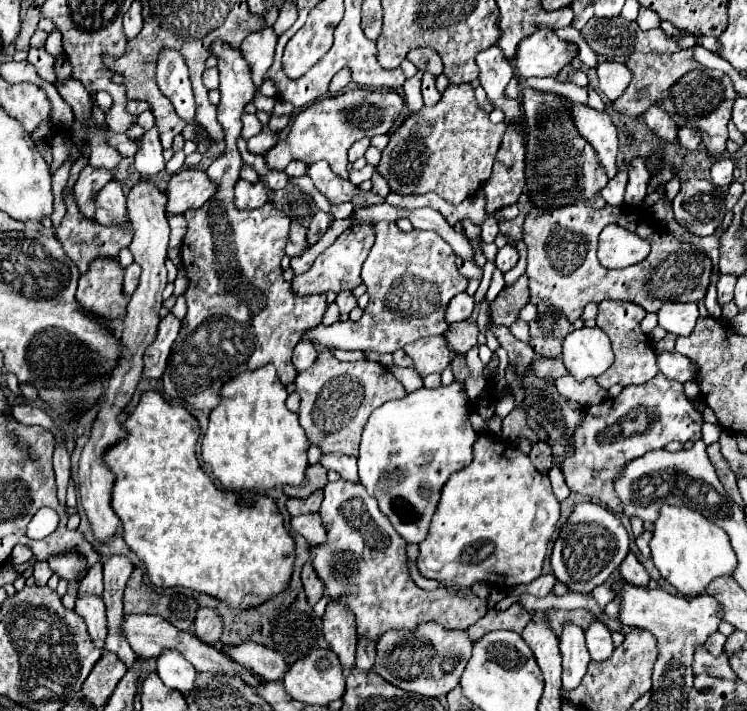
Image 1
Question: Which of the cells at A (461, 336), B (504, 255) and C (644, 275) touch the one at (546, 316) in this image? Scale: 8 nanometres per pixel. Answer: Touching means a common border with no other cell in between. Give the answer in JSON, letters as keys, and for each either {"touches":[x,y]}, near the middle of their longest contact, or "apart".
{"A":"apart","B":"apart","C":{"touches":[558,312]}}

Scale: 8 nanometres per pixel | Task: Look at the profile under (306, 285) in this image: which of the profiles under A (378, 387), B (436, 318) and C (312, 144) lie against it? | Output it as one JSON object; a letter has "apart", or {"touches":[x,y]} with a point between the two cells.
{"A":"apart","B":{"touches":[369,251]},"C":"apart"}

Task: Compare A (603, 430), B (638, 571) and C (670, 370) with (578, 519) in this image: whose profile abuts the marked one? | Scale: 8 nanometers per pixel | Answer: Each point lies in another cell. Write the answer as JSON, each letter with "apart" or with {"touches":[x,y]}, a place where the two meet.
{"A":{"touches":[605,507]},"B":{"touches":[623,561]},"C":"apart"}

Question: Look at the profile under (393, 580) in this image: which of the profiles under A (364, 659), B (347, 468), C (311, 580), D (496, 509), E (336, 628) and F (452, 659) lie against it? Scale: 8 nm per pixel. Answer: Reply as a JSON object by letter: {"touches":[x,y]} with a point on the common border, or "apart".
{"A":{"touches":[367,640]},"B":{"touches":[350,481]},"C":{"touches":[318,577]},"D":{"touches":[451,589]},"E":{"touches":[352,615]},"F":{"touches":[417,627]}}

